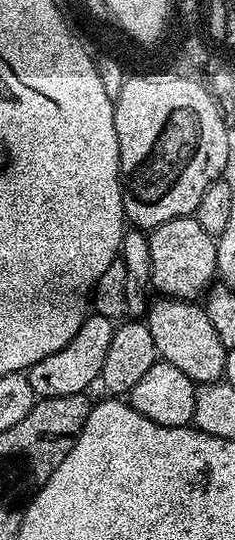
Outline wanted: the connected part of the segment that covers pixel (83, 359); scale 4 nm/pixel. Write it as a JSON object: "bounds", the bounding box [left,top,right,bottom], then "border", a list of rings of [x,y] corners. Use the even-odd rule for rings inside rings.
{"bounds":[27,313,115,399],"border":[[[96,313],[86,314],[82,319],[75,337],[59,349],[59,353],[51,353],[51,357],[43,357],[27,374],[31,381],[31,389],[37,399],[51,397],[67,397],[88,392],[92,383],[96,384],[101,378],[103,360],[107,357],[107,349],[111,346],[111,337],[115,330],[114,320]]]}

